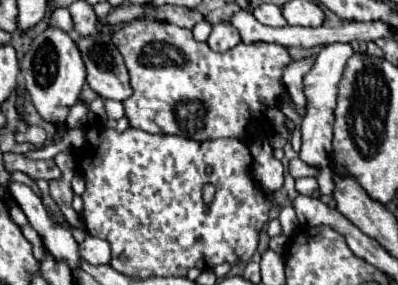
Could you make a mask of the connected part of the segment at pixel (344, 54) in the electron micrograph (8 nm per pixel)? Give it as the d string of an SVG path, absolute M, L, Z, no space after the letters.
M330 43L324 45L322 51L318 53L318 59L310 73L304 77L304 95L308 103L308 113L300 123L302 131L302 149L300 149L300 159L308 163L310 167L326 167L330 165L330 153L332 153L332 107L336 105L336 83L340 81L340 75L344 71L344 63L350 59L354 53L350 43Z

